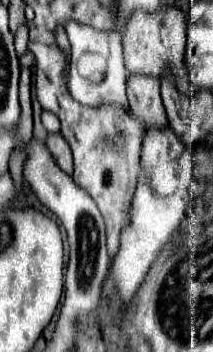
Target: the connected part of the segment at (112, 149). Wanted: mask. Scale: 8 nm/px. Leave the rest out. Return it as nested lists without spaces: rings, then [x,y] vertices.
[[[29,42],[29,50],[35,56],[37,64],[37,100],[41,102],[43,110],[53,112],[61,120],[61,134],[69,142],[75,162],[73,180],[81,186],[97,204],[99,212],[105,218],[107,226],[107,250],[109,258],[113,260],[119,250],[119,236],[121,230],[129,224],[129,202],[135,194],[137,174],[139,174],[139,152],[145,130],[137,126],[133,114],[125,118],[125,114],[117,114],[111,106],[101,106],[97,110],[81,106],[73,102],[67,90],[67,76],[63,70],[67,68],[65,56],[57,46],[45,46],[39,42]]]

